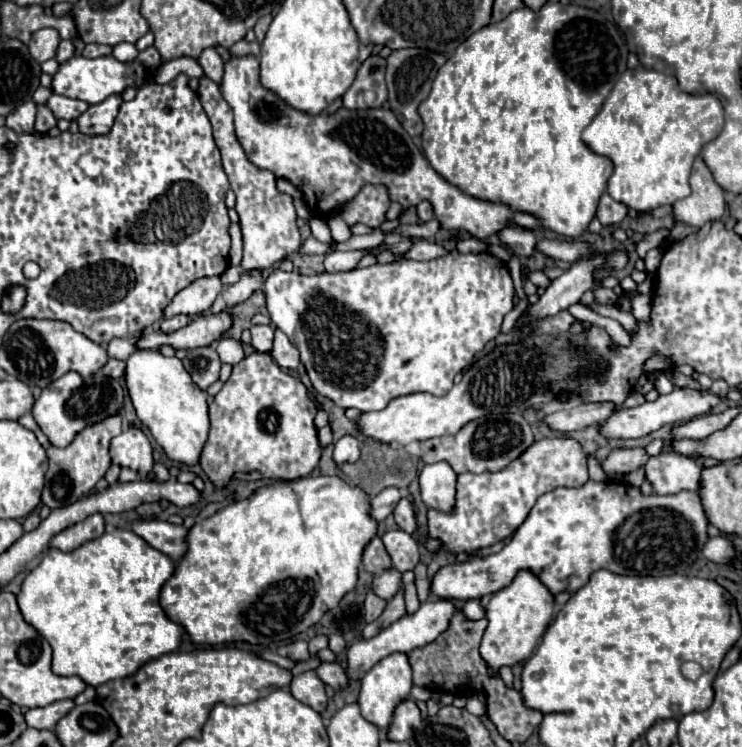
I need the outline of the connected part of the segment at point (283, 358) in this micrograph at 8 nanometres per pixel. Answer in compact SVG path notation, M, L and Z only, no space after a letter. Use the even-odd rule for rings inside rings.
M276 329L276 337L274 337L274 347L272 347L272 355L274 361L284 367L284 369L292 369L296 371L300 367L300 353L298 349L290 343L290 339Z

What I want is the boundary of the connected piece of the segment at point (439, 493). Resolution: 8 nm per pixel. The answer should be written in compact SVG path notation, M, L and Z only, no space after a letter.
M446 461L424 465L420 471L420 491L426 507L450 511L450 507L454 507L454 485L456 473Z

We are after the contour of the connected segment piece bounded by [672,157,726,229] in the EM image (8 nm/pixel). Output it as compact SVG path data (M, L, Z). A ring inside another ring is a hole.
M696 157L694 165L692 165L690 187L692 187L692 193L686 199L680 199L672 205L674 221L686 223L686 225L698 229L708 221L720 219L726 209L724 191L712 179L712 173L706 167L706 163L702 161L702 157Z

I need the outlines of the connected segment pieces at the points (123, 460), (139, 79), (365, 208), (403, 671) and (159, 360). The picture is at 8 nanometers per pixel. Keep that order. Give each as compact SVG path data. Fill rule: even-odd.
M128 427L110 441L110 457L112 463L120 467L130 467L138 473L150 473L154 465L152 445L144 431L138 427Z
M112 55L110 57L98 57L98 59L88 59L88 57L72 57L66 63L58 67L58 71L52 75L52 91L58 95L66 95L72 99L86 101L90 105L102 103L106 97L114 93L122 93L126 87L142 87L144 81L148 81L148 75L144 67L138 61L120 63Z
M362 187L358 193L358 199L354 203L348 203L342 211L340 217L348 225L364 223L368 227L380 227L384 223L384 213L390 205L390 197L386 195L386 187Z
M392 653L384 659L380 659L362 679L362 689L360 689L360 699L358 699L358 705L362 709L362 717L368 719L370 723L378 725L382 731L386 731L394 707L402 699L408 699L410 689L412 689L412 667L410 667L408 655L406 653Z
M136 349L126 361L126 385L138 419L150 429L174 461L194 465L208 437L206 393L192 381L178 357L164 357L160 351Z

